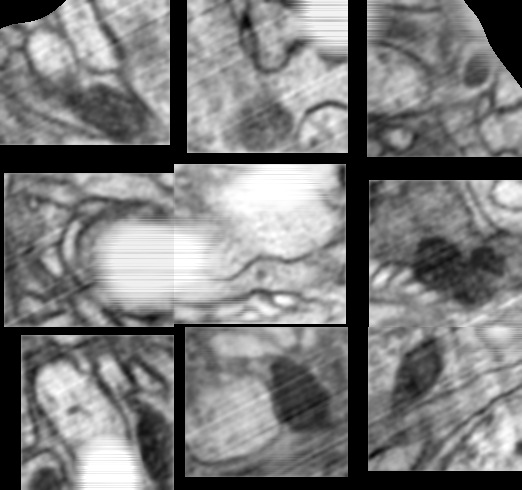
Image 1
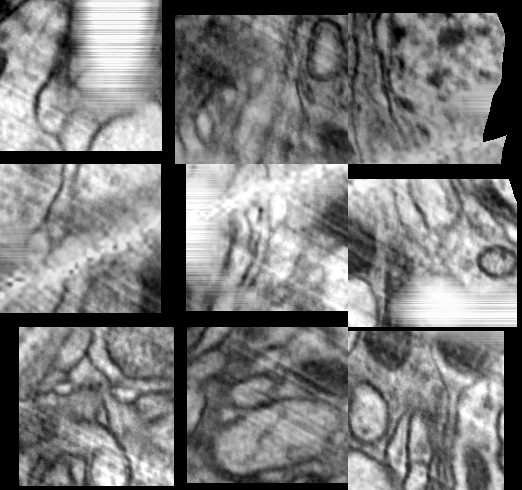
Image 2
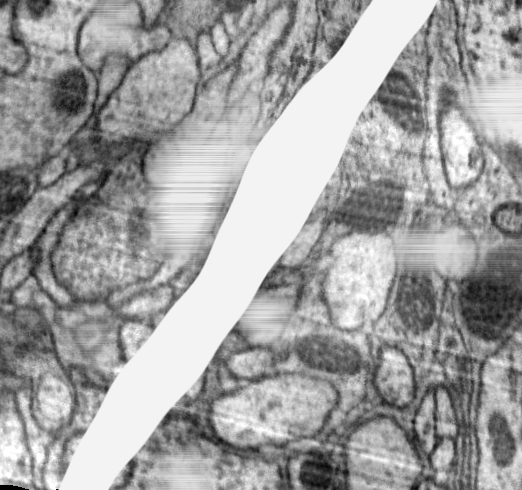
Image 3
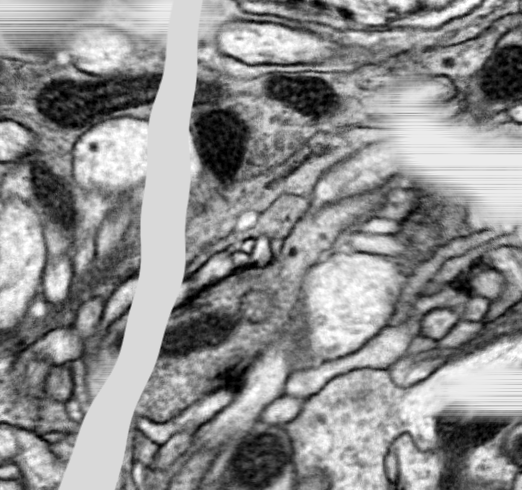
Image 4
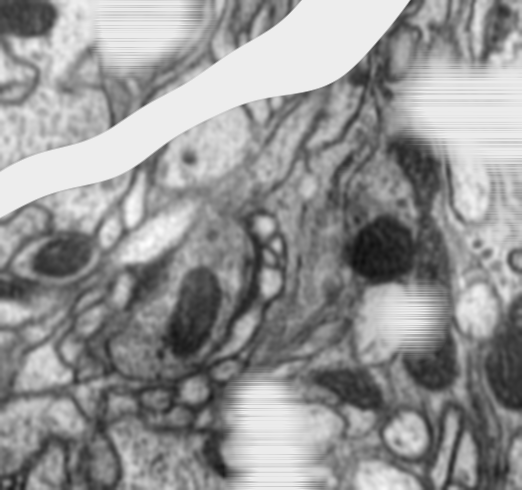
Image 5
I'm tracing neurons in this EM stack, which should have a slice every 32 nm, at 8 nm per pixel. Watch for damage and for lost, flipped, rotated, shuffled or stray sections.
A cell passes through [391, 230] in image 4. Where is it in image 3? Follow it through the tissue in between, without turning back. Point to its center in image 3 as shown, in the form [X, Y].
[222, 42]

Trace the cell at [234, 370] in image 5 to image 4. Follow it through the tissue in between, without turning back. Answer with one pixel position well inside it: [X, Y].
[89, 314]

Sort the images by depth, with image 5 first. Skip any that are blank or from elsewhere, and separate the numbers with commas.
5, 4, 2, 3, 1

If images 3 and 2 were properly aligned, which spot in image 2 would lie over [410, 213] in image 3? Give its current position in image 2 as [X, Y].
[385, 258]

